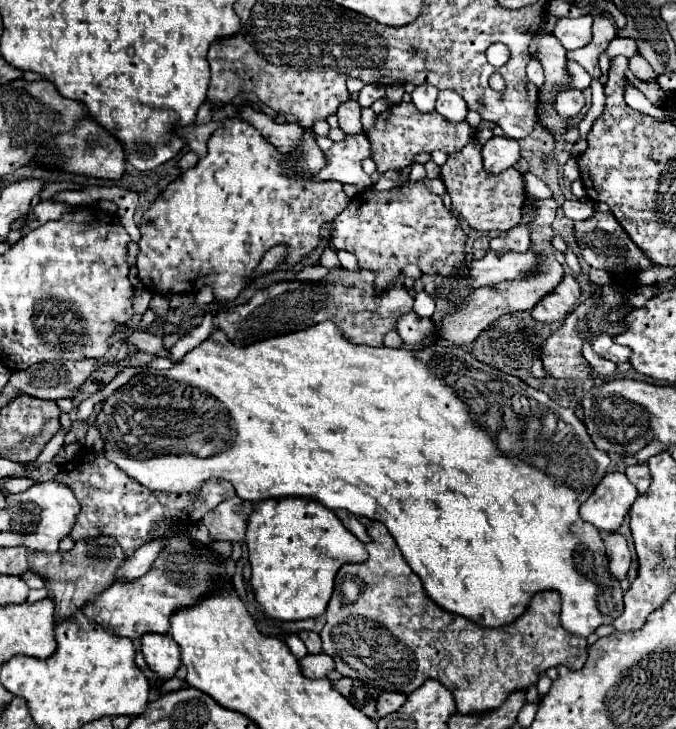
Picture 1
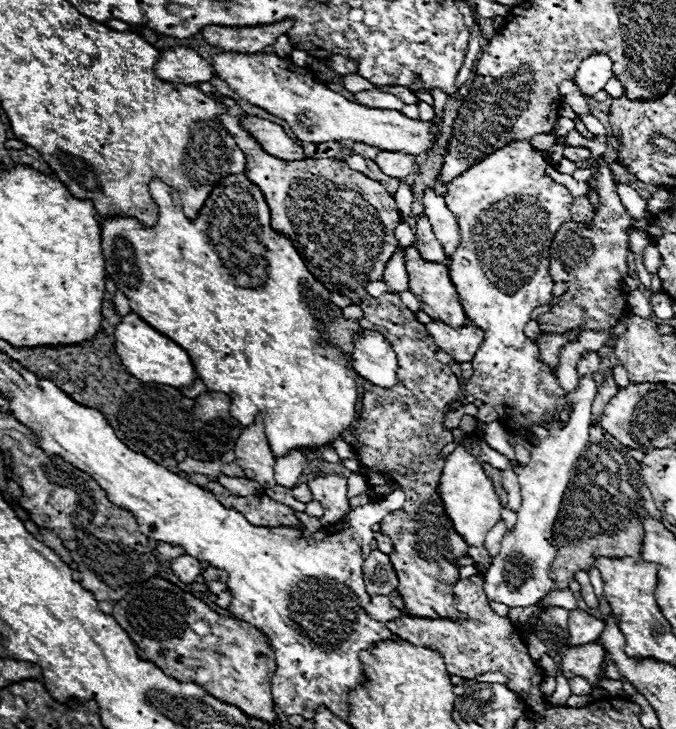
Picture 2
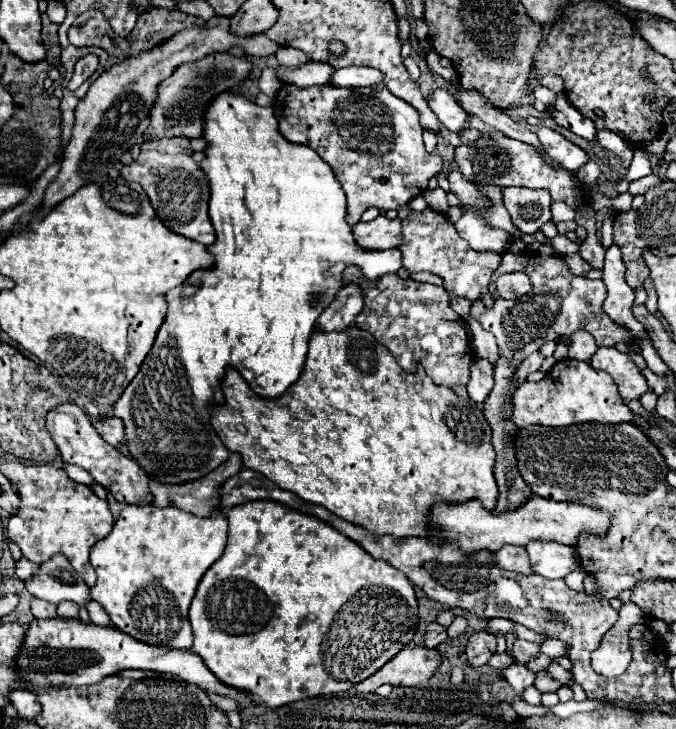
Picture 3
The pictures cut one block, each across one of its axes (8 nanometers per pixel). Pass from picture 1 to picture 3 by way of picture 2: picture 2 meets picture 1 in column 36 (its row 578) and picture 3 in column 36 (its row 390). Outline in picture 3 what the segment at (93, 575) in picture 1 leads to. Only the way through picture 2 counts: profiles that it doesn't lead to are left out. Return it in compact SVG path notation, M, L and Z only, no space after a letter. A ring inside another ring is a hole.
M34 598L30 606L32 606L32 614L36 618L52 618L56 614L56 606L54 604L44 602L44 600L38 600L38 598Z

